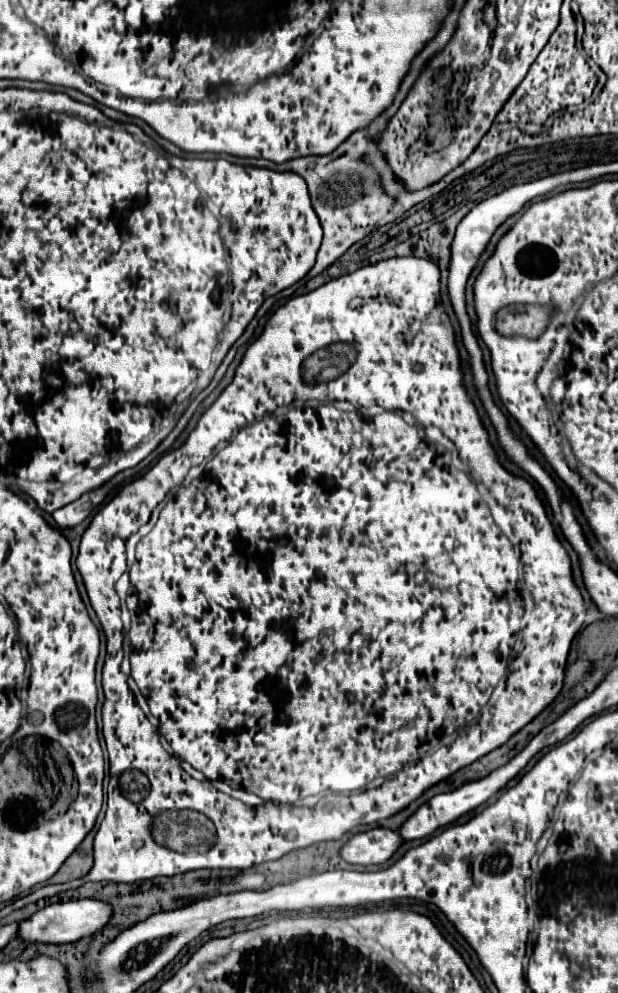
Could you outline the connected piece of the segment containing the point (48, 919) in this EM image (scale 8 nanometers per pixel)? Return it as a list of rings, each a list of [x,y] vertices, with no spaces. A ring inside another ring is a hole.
[[[77,899],[67,903],[55,903],[23,921],[17,937],[21,937],[23,941],[41,941],[41,943],[73,943],[101,931],[111,921],[111,917],[113,907],[99,899]]]

